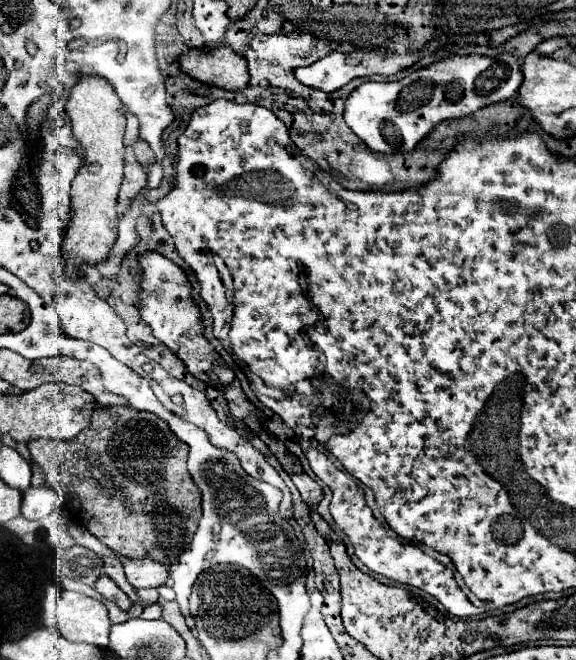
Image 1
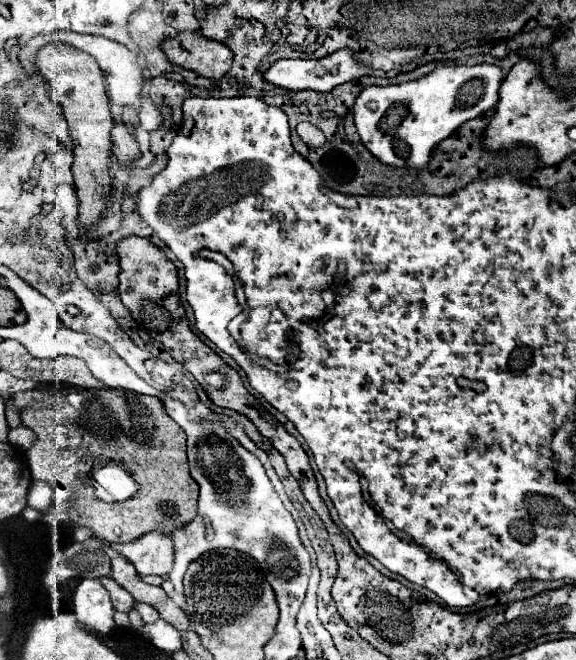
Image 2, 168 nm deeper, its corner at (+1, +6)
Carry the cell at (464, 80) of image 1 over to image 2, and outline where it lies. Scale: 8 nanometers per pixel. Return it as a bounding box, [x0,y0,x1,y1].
[353,64,501,170]

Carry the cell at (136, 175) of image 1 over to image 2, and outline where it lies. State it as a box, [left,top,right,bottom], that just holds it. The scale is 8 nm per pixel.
[111,120,139,162]

